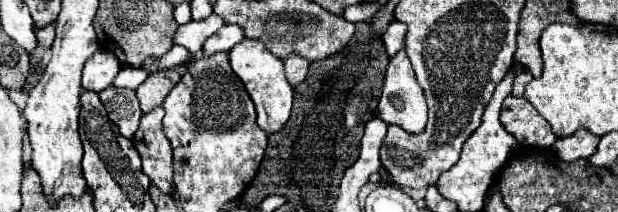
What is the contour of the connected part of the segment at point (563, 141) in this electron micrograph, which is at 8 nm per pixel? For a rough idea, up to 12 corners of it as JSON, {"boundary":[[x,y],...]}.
{"boundary":[[589,130],[559,138],[553,144],[565,162],[589,158],[599,138]]}

